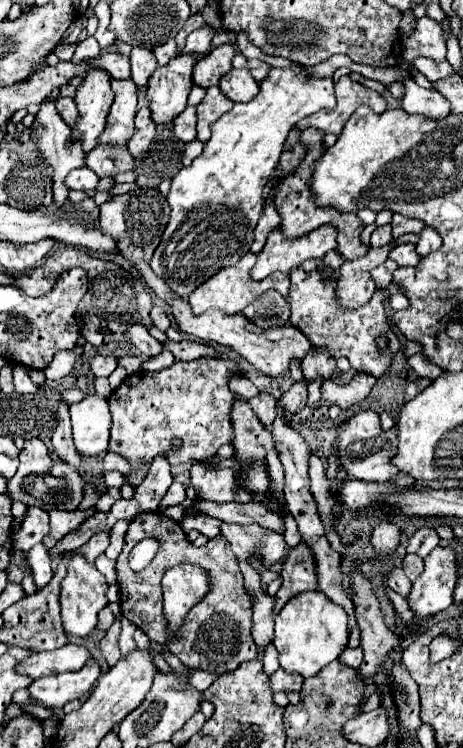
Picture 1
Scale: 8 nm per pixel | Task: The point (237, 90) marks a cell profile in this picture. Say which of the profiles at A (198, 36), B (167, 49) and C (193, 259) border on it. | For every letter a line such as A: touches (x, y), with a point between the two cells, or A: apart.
A: apart
B: apart
C: touches (252, 98)

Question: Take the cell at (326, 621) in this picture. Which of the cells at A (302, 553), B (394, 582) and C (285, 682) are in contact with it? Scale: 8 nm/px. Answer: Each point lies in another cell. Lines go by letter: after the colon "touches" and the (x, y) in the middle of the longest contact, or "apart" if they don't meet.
A: touches (295, 595)
B: apart
C: touches (292, 671)

